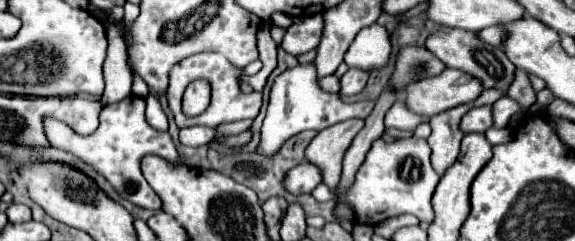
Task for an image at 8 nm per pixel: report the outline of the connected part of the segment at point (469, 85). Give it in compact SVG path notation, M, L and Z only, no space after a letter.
M447 68L437 78L423 78L405 88L405 106L421 116L435 116L481 94L481 82L461 70Z

